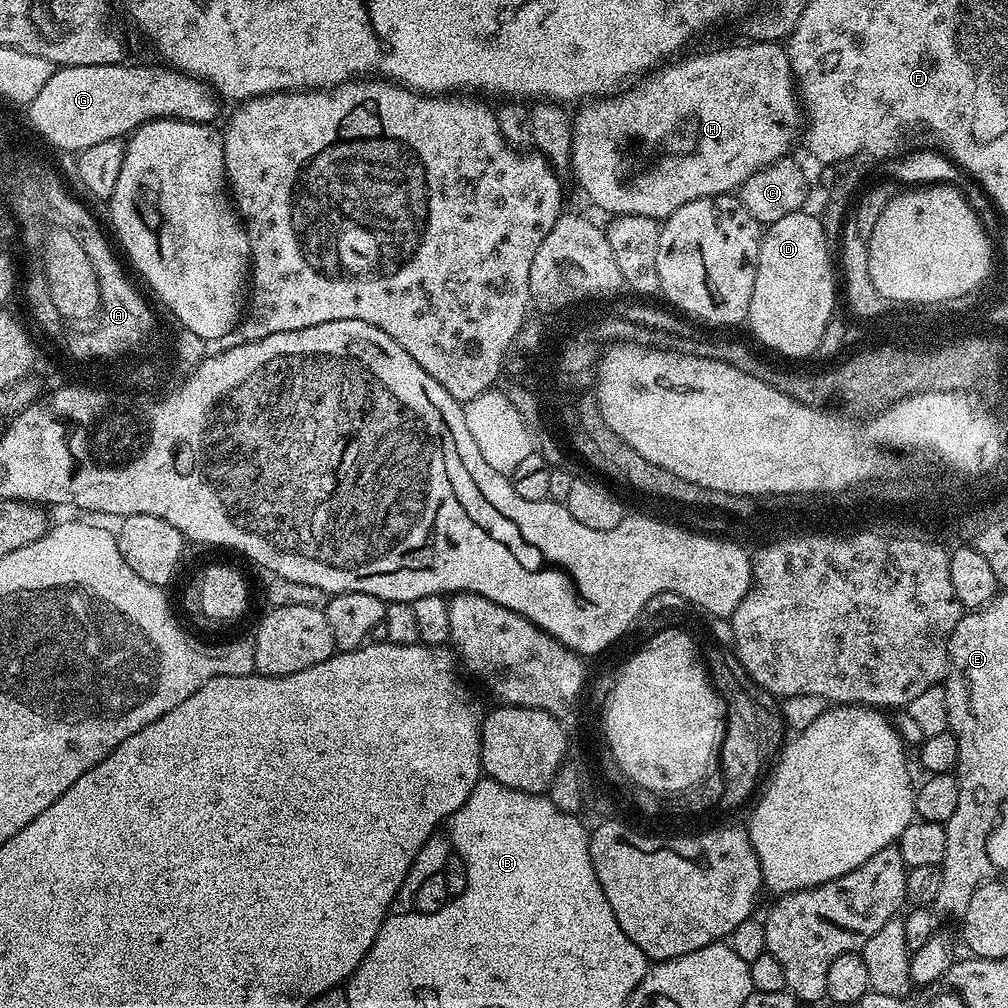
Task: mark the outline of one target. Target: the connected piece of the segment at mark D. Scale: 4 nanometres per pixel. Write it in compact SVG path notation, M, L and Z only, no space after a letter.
M801 210L794 214L786 214L786 218L778 218L778 222L767 225L763 229L760 241L760 253L756 263L756 277L754 278L754 294L750 298L750 310L746 321L747 327L752 327L752 332L768 348L773 348L776 352L781 352L784 356L808 356L813 351L819 349L824 332L833 323L832 311L836 308L836 296L838 300L838 276L834 271L834 256L826 242L824 233L824 222L819 215L811 216L808 210Z

